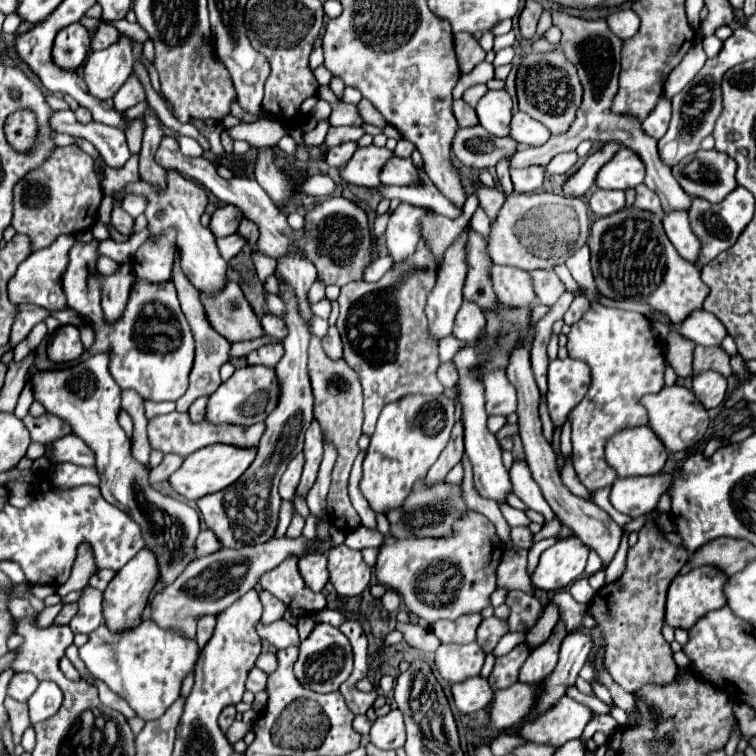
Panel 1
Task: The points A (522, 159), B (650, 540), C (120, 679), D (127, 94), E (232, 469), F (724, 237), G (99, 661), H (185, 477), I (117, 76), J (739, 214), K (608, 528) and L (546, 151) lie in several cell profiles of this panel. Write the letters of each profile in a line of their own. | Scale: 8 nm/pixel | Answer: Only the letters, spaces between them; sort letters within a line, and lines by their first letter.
A L
B
C G
D
E H
F J
I
K

